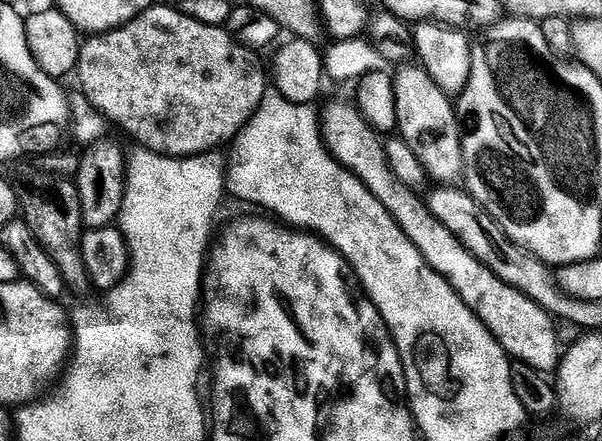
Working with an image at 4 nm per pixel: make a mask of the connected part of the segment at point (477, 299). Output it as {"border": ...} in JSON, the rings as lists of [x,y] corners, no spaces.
{"border":[[[334,100],[323,110],[321,108],[320,119],[321,138],[333,158],[362,180],[363,186],[390,212],[407,238],[422,252],[426,262],[447,279],[468,307],[475,310],[509,357],[537,371],[553,371],[561,362],[562,348],[559,348],[558,334],[554,326],[556,324],[552,316],[524,293],[511,288],[500,277],[495,277],[430,213],[427,203],[416,194],[418,192],[399,181],[391,172],[383,139],[362,117],[355,103]]]}

